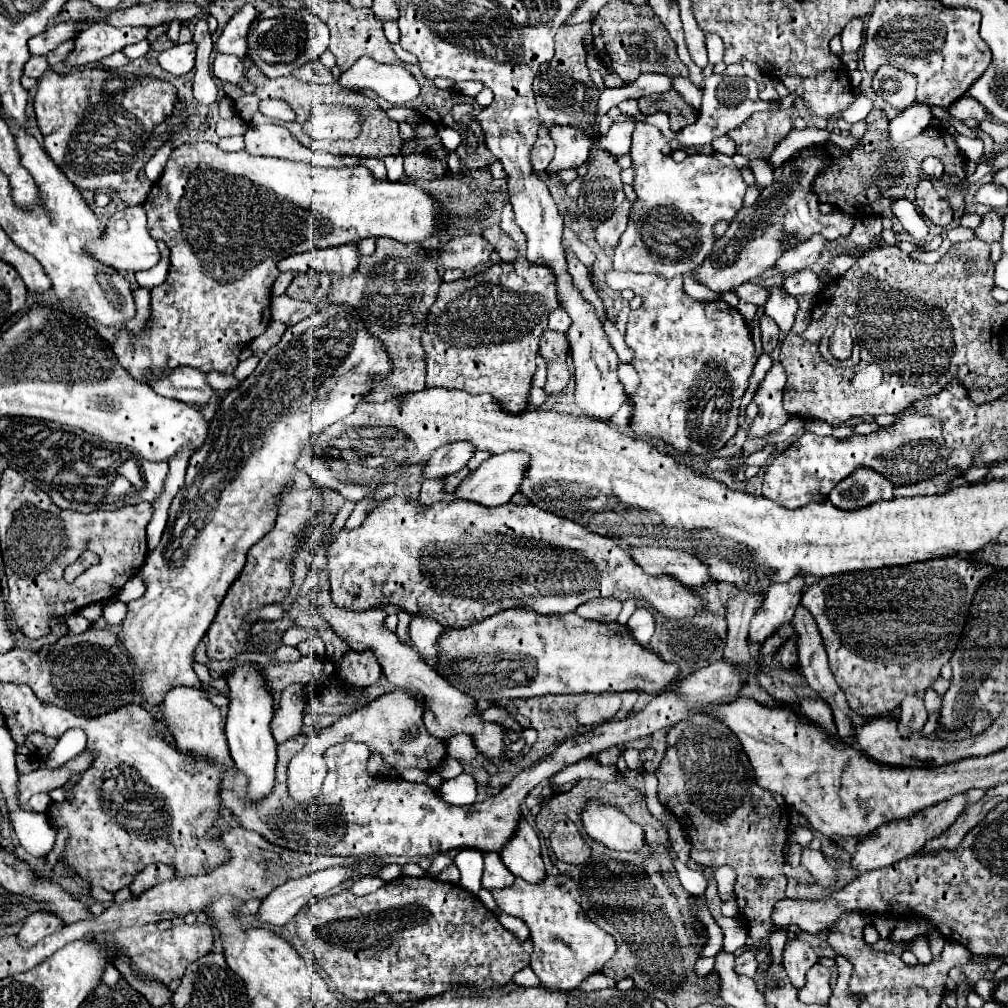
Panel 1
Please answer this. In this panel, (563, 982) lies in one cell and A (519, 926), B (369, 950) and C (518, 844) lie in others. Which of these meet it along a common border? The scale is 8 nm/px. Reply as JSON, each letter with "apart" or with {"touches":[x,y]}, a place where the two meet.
{"A":{"touches":[518,918]},"B":{"touches":[532,950]},"C":{"touches":[531,883]}}

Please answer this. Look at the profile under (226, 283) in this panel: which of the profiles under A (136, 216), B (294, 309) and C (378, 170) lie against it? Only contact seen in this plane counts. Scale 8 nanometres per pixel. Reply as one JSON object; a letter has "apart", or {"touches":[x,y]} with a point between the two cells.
{"A":{"touches":[146,222]},"B":{"touches":[269,308]},"C":{"touches":[373,174]}}

